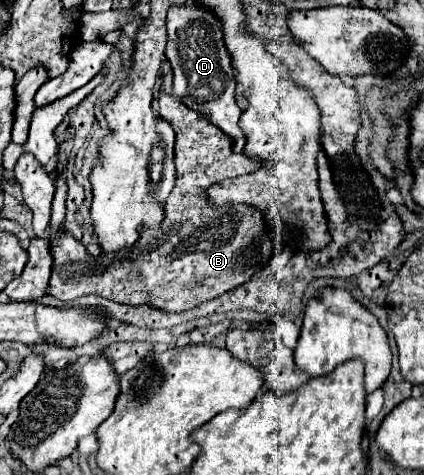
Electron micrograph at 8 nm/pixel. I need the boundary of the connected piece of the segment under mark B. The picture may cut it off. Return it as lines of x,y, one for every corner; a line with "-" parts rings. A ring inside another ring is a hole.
161,95
159,97
159,115
173,125
173,131
177,135
175,141
175,169
177,169
177,181
163,205
163,221
153,229
141,229
139,241
131,249
121,249
119,253
101,253
101,255
89,255
87,247
77,241
73,235
65,233
63,221
65,221
65,201
67,201
67,183
65,177
55,171
55,183
57,191
53,197
53,211
51,211
51,253
53,253
53,273
47,287
47,293
61,301
73,301
83,295
101,295
105,299
125,303
125,305
149,305
157,307
161,311
185,311
191,309
207,299
215,299
243,283
247,283
255,273
265,269
269,261
275,257
275,241
271,239
271,233
265,225
265,217
259,209
251,205
219,205
211,207
207,199
207,189
215,183
221,183
229,177
241,177
247,173
255,173
259,169
259,161
233,151
233,139
227,137
221,129
211,125
207,117
201,113
195,113
193,109
187,109
177,97
173,95

